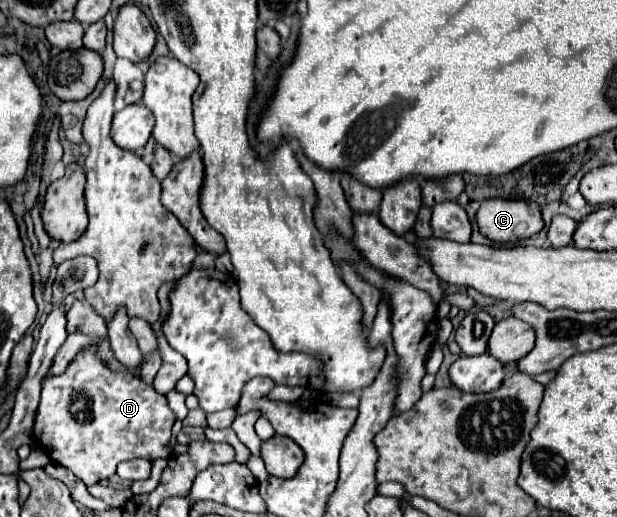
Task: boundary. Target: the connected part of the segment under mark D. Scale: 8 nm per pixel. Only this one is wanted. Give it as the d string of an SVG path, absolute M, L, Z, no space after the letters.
M90 349L90 353L80 353L66 373L44 381L34 441L52 461L70 469L90 487L110 479L122 461L168 457L172 425L174 413L164 395L158 395L140 377L112 373Z

